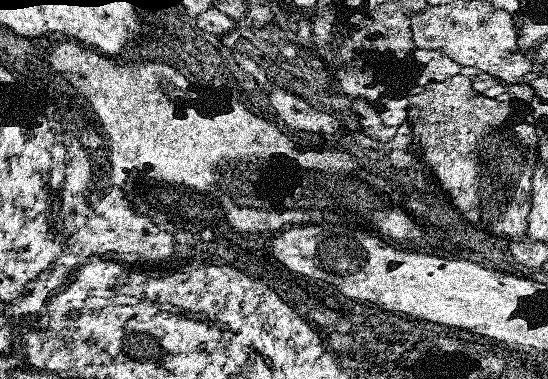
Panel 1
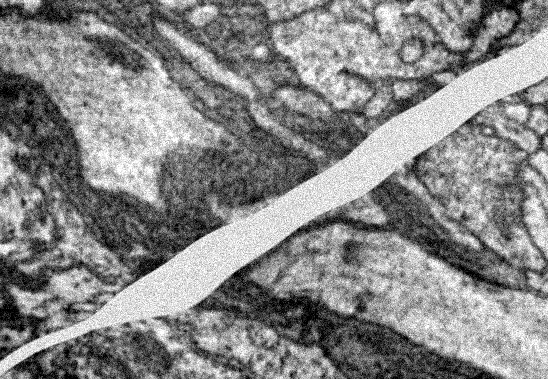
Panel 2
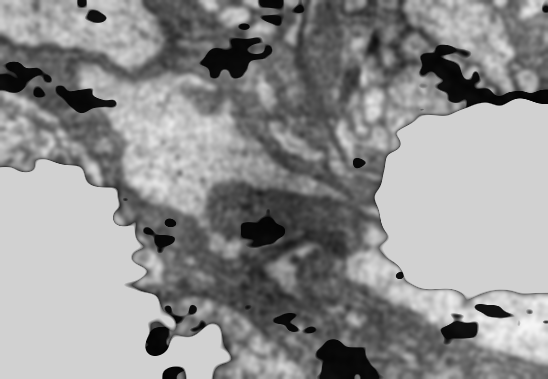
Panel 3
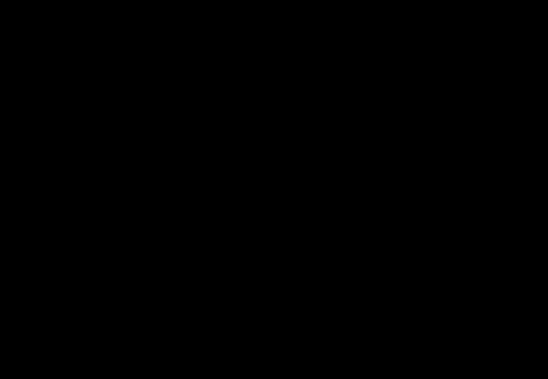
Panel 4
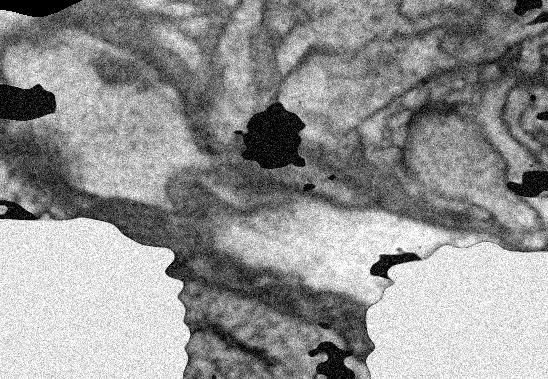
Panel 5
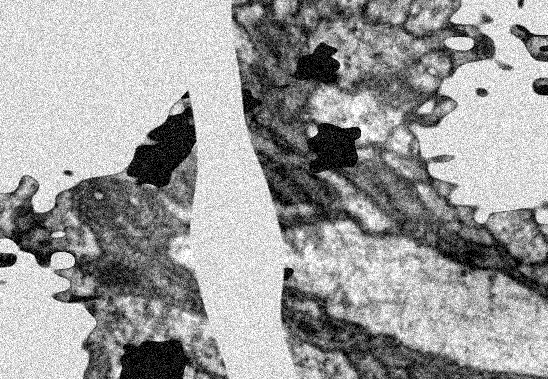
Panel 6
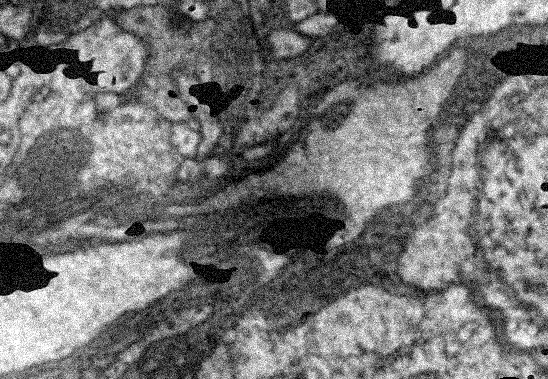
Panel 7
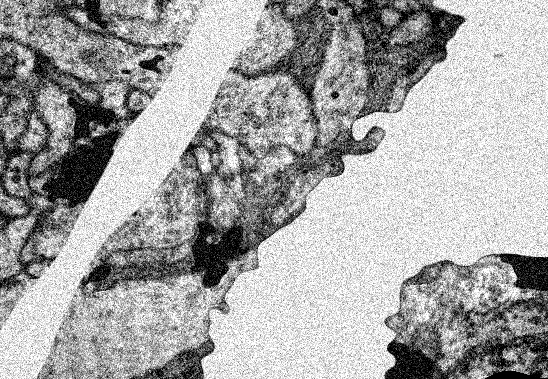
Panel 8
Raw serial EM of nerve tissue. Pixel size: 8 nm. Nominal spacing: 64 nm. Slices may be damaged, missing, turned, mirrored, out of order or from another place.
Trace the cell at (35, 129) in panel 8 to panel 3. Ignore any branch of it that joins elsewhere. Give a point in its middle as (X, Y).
(529, 83)

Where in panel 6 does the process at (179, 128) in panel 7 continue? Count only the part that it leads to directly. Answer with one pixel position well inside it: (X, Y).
(399, 142)

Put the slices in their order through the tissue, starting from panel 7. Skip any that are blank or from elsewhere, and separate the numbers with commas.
7, 3, 1, 2, 6, 5, 8

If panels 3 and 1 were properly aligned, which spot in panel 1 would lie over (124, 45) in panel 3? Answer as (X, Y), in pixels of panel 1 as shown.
(118, 37)

